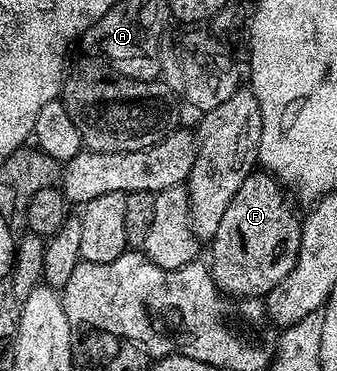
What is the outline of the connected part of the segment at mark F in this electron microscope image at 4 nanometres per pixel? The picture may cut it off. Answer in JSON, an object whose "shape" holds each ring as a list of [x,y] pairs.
{"shape":[[[258,169],[232,197],[208,247],[210,274],[225,294],[239,299],[264,297],[292,273],[300,253],[303,220],[294,216],[294,207],[286,200],[285,193],[275,176]]]}

